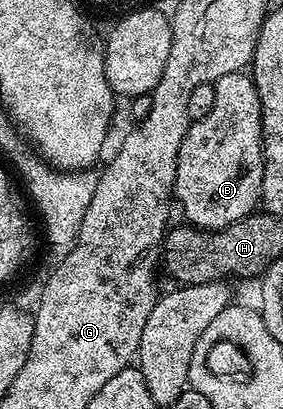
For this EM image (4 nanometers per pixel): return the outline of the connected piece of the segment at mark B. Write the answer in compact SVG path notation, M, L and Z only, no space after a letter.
M244 71L226 73L226 77L218 77L214 85L214 109L210 109L206 117L189 122L182 149L178 149L174 199L178 207L184 210L188 218L185 220L193 227L211 233L253 214L262 193L263 163L262 113L258 89L251 74Z

